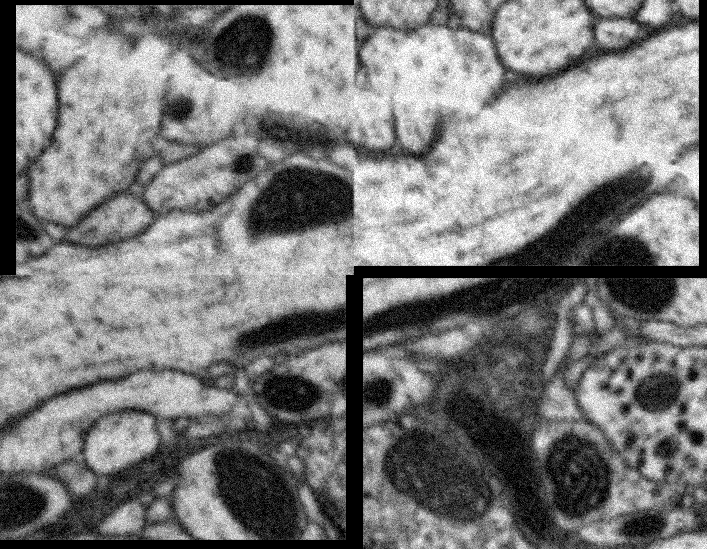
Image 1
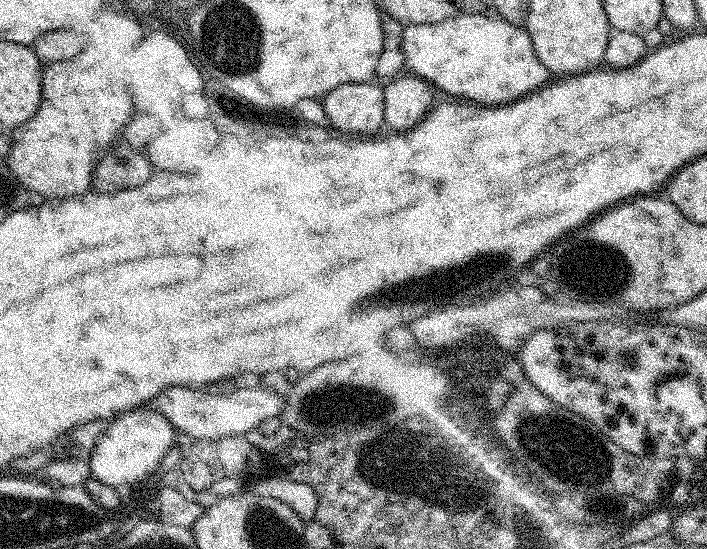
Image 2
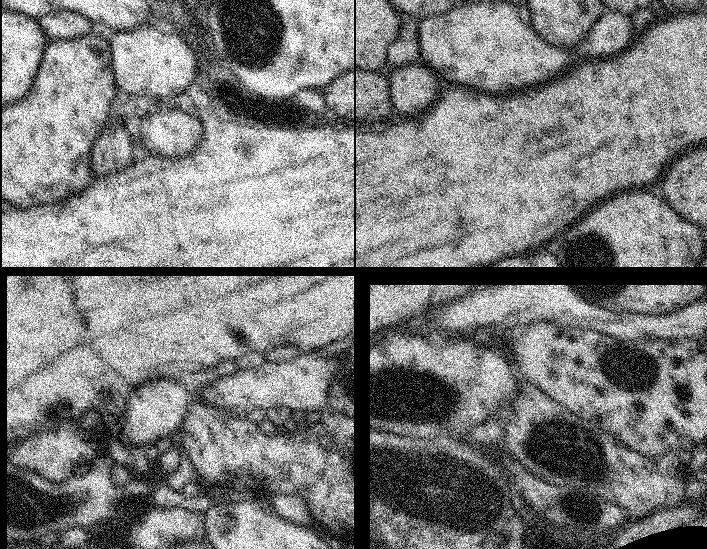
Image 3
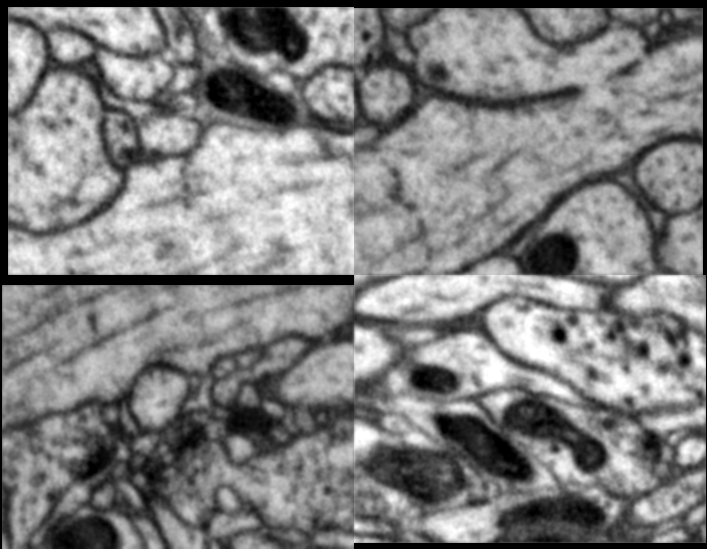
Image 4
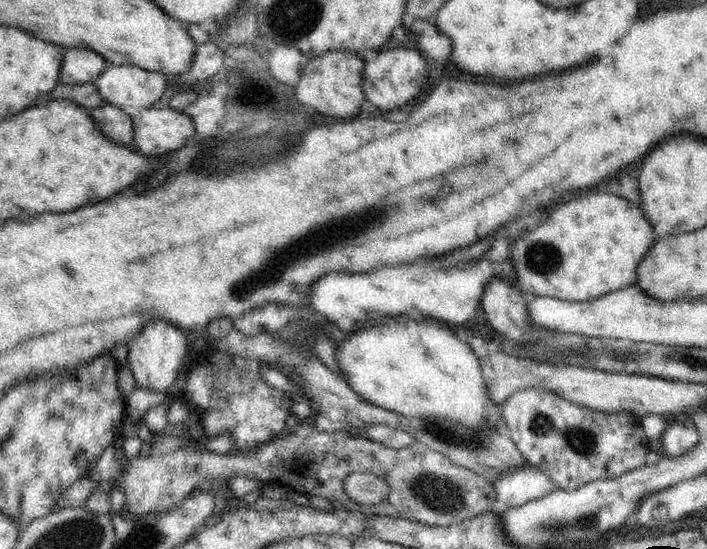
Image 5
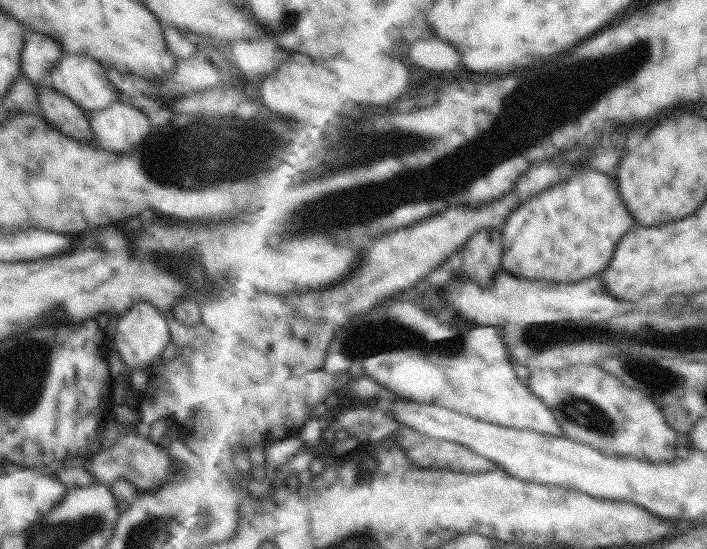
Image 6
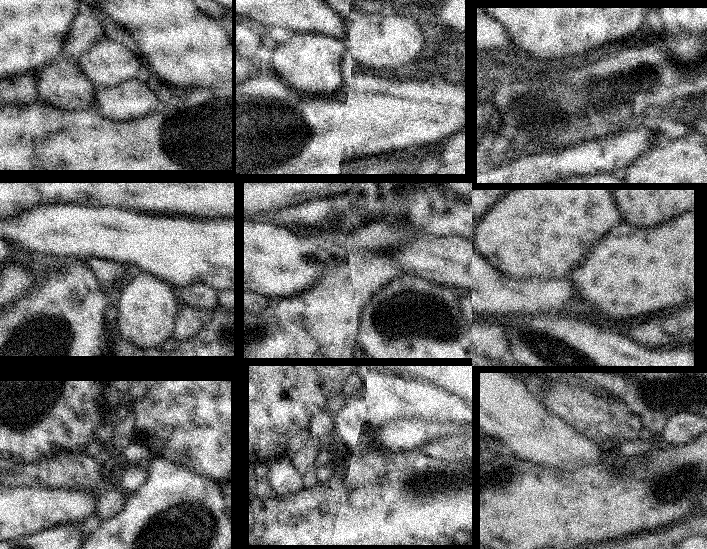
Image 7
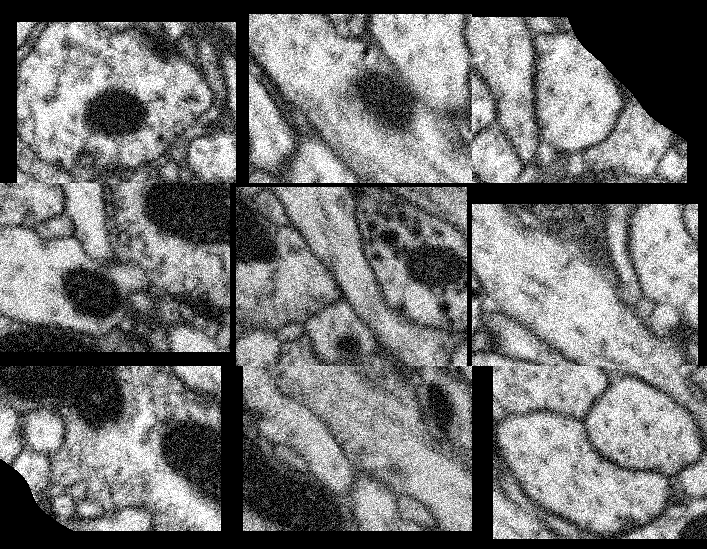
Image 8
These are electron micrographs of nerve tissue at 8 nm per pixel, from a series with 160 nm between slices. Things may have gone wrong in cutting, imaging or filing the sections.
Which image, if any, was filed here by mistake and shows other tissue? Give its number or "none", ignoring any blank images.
none

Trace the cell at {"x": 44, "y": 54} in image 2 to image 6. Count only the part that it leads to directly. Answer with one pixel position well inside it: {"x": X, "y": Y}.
{"x": 40, "y": 55}

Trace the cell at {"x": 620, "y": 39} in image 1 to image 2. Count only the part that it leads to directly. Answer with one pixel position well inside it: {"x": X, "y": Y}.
{"x": 625, "y": 50}

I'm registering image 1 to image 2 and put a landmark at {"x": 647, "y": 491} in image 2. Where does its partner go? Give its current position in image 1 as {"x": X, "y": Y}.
{"x": 649, "y": 506}

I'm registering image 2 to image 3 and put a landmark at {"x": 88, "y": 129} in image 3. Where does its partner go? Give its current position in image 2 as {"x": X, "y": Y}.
{"x": 101, "y": 136}

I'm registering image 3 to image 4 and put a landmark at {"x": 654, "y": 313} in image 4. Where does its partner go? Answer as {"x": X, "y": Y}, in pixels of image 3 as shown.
{"x": 667, "y": 337}

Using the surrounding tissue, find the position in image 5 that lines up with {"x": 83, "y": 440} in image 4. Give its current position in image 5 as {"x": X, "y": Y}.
{"x": 81, "y": 443}

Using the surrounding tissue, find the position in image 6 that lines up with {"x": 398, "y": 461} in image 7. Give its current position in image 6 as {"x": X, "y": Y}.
{"x": 393, "y": 459}

